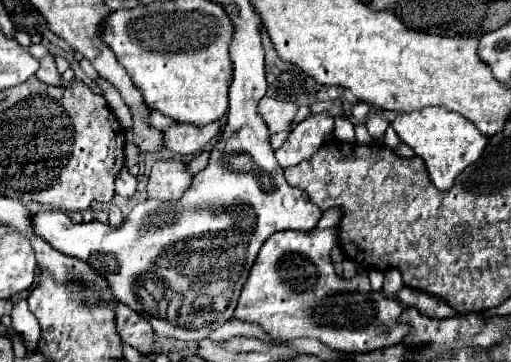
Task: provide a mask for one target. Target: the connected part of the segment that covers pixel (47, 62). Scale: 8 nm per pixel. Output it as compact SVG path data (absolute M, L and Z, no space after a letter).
M45 55L43 59L39 59L39 63L41 63L41 67L39 67L39 71L37 71L35 75L37 75L41 81L49 83L49 85L59 85L61 75L57 73L57 67L55 67L55 61L53 61L53 55Z

